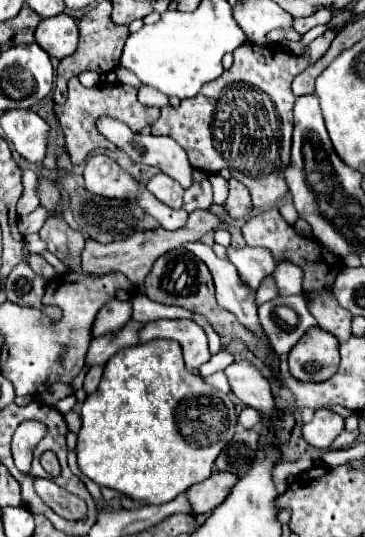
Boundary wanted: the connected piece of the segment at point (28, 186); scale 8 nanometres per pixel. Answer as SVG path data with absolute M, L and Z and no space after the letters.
M33 170L23 172L23 194L17 202L17 214L27 216L39 206L39 196L37 196L37 174Z

